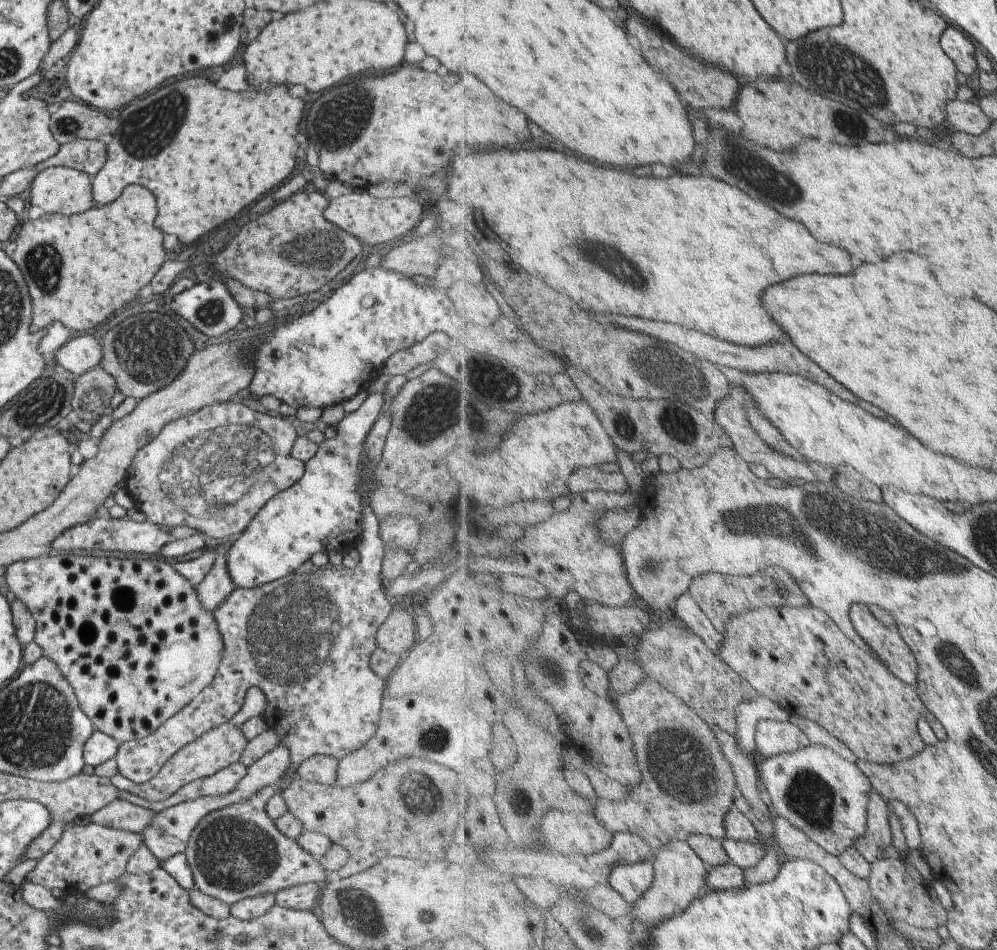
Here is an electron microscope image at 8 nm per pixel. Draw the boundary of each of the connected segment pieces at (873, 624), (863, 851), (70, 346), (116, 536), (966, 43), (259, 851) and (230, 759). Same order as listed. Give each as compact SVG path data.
M858 604L851 611L855 630L878 658L899 680L915 688L918 660L907 648L907 642L896 627L886 627L872 612L870 605Z
M870 792L870 810L868 831L866 836L856 844L856 850L870 863L876 860L887 859L884 851L893 844L893 830L890 818L889 801L879 792Z
M90 334L74 335L54 352L50 362L76 378L97 365L101 355L100 340L96 340Z
M126 516L122 519L91 519L82 525L75 525L56 536L48 554L64 553L73 550L107 550L107 552L137 552L137 554L157 554L158 550L170 540L168 530L148 520L135 522Z
M952 24L942 34L941 44L946 50L946 53L955 61L958 70L967 77L979 71L976 59L976 52L979 46L973 38L961 28Z
M292 769L277 783L263 787L246 801L211 811L194 826L185 844L184 854L192 870L194 885L203 894L230 905L247 897L273 895L287 887L303 883L321 886L327 880L335 878L295 840L281 834L274 821L267 816L267 799L279 793L293 774Z
M225 723L180 748L170 759L167 759L162 764L155 776L152 776L147 782L135 784L117 772L109 778L110 784L120 791L134 794L151 803L162 801L183 785L211 776L214 772L239 761L245 745L246 741L242 732L231 724Z

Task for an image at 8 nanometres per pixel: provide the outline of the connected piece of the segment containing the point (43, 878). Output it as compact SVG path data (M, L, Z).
M78 821L69 825L51 850L35 861L35 867L25 874L23 881L41 885L47 890L59 887L63 894L83 894L89 887L113 882L125 873L127 860L143 845L143 835L140 832Z

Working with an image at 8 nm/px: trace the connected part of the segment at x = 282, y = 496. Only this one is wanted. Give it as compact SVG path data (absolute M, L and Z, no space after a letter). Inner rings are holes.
M369 393L356 411L345 415L337 424L336 434L331 438L324 438L317 446L315 454L304 462L304 471L294 485L282 490L278 495L270 498L257 512L245 530L224 554L227 576L231 579L233 588L250 589L293 572L302 562L309 559L315 552L327 550L353 550L359 543L362 532L361 504L357 494L359 484L359 454L361 443L370 426L383 412L386 398L381 393Z

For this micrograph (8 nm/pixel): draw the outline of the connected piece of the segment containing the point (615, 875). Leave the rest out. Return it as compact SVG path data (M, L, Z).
M645 861L616 866L609 875L608 882L633 906L654 886L654 876L653 861Z

